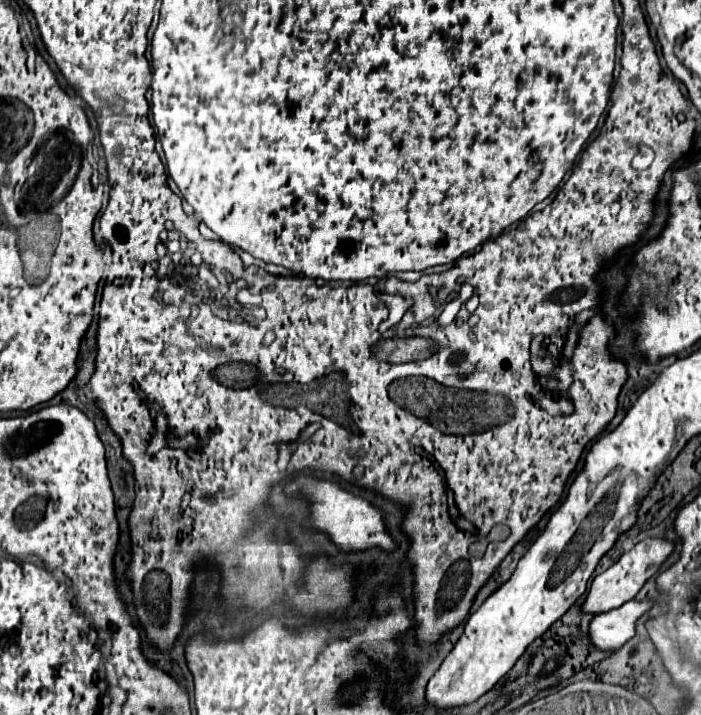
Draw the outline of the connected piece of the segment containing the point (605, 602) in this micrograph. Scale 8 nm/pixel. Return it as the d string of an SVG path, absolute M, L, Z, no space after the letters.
M649 537L639 541L631 551L621 555L621 559L615 565L611 565L607 571L599 573L593 579L587 599L583 603L583 611L597 615L597 613L605 613L609 609L621 607L625 601L631 601L639 593L639 589L645 585L645 581L653 577L659 571L659 567L669 559L669 555L673 553L673 547L675 547L673 541L659 539L659 537Z

